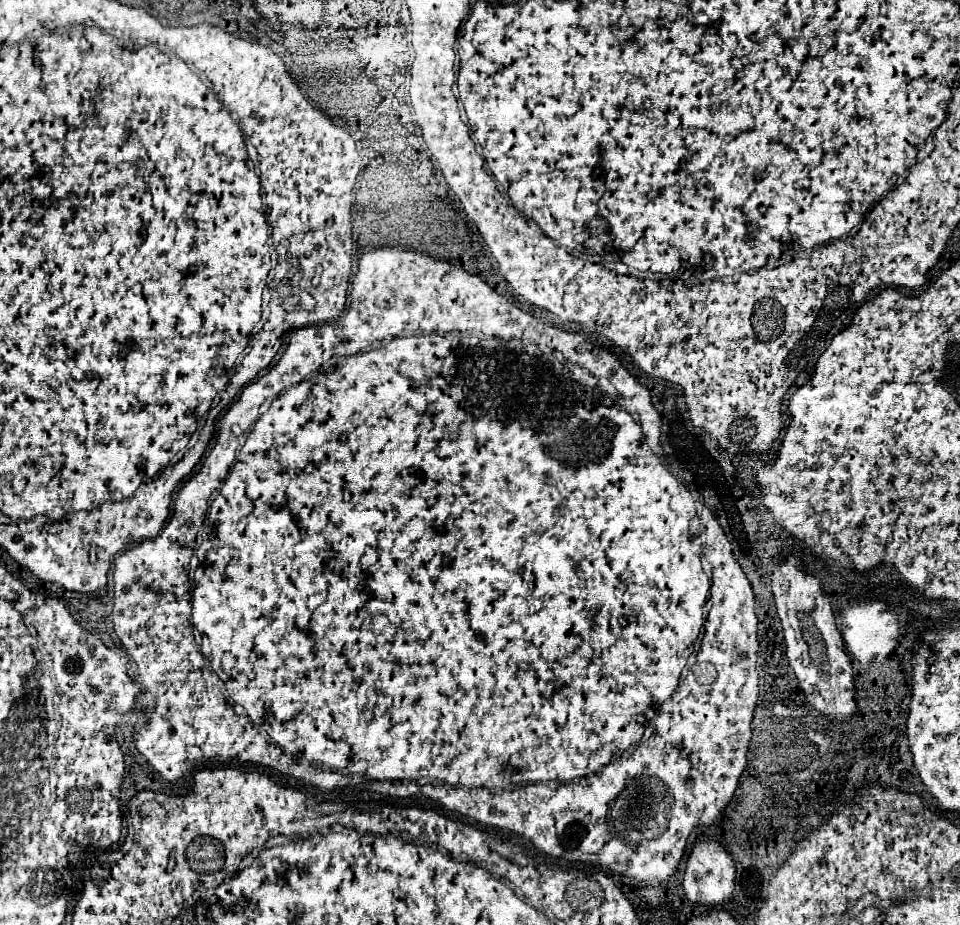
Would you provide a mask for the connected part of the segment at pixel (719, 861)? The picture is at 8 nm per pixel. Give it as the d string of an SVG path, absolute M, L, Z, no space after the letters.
M699 839L687 861L683 889L685 897L693 903L701 901L701 905L705 907L723 907L723 903L731 899L731 893L735 889L735 863L731 855L717 841Z

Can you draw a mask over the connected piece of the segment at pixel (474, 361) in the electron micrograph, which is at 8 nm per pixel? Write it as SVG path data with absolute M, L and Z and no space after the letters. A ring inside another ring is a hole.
M365 247L365 251L363 251L363 253L361 253L361 255L359 255L359 263L357 263L357 273L355 273L355 275L353 275L353 281L351 281L351 293L349 293L349 309L347 309L347 313L345 313L345 315L343 315L343 317L341 317L341 319L339 319L339 321L333 321L333 323L323 323L323 325L311 325L311 327L301 327L301 329L297 329L297 331L293 331L293 335L291 335L291 341L289 341L289 345L287 345L287 349L285 349L285 351L283 351L283 355L281 355L281 358L280 358L280 360L279 360L279 361L278 361L278 363L277 363L277 365L275 365L275 366L274 366L274 367L273 367L273 368L271 368L271 369L270 369L270 370L269 370L269 371L268 371L268 373L266 373L266 374L265 374L265 375L264 375L264 376L263 376L263 377L259 377L259 379L257 379L257 381L253 381L253 383L249 383L249 385L247 385L247 387L245 387L245 389L243 389L243 393L241 393L241 397L239 397L239 401L237 401L237 403L235 403L235 405L233 405L233 407L231 407L231 409L229 409L229 411L227 411L227 413L225 413L225 415L223 415L223 417L221 417L221 419L219 419L219 431L217 431L217 439L215 439L215 445L213 445L213 447L211 447L211 451L209 451L209 453L207 453L207 457L205 457L205 461L203 461L203 465L201 465L201 469L199 469L199 471L197 471L197 473L195 473L195 475L193 475L193 477L191 477L191 479L189 479L189 481L187 481L187 483L185 483L185 485L183 485L183 487L181 487L181 489L178 489L178 485L177 485L177 489L175 489L175 491L174 491L174 492L173 492L173 495L172 495L172 503L171 503L171 505L170 505L170 506L171 506L171 508L170 508L170 510L171 510L171 511L170 511L170 515L171 515L171 512L172 512L172 504L173 504L173 501L174 501L174 499L175 499L175 509L173 509L173 515L171 515L171 517L170 517L170 516L169 516L169 518L168 518L168 519L167 519L167 525L166 525L166 522L165 522L165 524L164 524L164 526L163 526L163 527L162 527L162 529L161 529L161 533L159 533L159 535L157 535L157 537L155 537L155 539L153 539L153 538L147 538L147 539L145 539L145 541L143 541L143 543L141 543L141 542L142 542L142 541L139 541L139 543L137 543L137 544L135 544L135 545L133 545L133 546L134 546L134 547L135 547L135 546L137 546L137 547L165 547L165 549L163 549L163 551L131 551L131 549L129 549L129 551L125 551L125 553L121 553L121 555L119 555L119 557L115 557L115 559L113 559L113 561L111 561L111 565L112 565L112 564L114 564L114 562L115 562L115 573L113 573L113 581L115 581L115 585L113 585L113 595L115 595L115 605L113 605L113 629L121 629L121 637L123 637L123 639L125 639L125 637L127 637L127 635L129 635L129 637L131 637L131 631L133 631L133 633L135 633L135 635L133 635L133 639L135 639L135 641L133 641L133 661L135 661L135 663L137 663L137 665L141 665L141 663L143 663L143 665L145 665L145 663L147 663L147 669L149 669L149 665L151 665L151 667L153 667L153 665L155 665L155 689L143 689L143 693L142 693L142 694L144 694L144 695L143 695L143 696L144 696L144 699L146 699L146 704L147 704L147 709L149 709L149 715L151 715L151 721L147 721L147 725L143 725L143 727L137 727L137 729L135 729L135 743L137 743L137 749L139 749L139 753L141 753L141 755L145 755L145 757L147 757L147 761L149 761L149 763L151 763L151 765L153 765L153 767L155 767L155 769L157 769L157 771L159 771L159 773L161 773L161 775L163 775L163 777L165 777L165 779L167 779L167 781L177 781L177 779L181 779L181 777L185 777L185 775L187 775L187 773L189 773L189 771L190 771L190 772L191 772L191 773L193 773L193 772L194 772L194 771L195 771L195 772L197 772L197 771L199 771L199 770L201 770L201 769L203 769L203 768L207 768L207 767L208 767L208 766L209 766L209 763L210 763L210 764L211 764L211 763L215 763L215 762L212 762L212 761L218 761L218 763L219 763L219 764L220 764L220 768L224 768L224 767L233 767L233 766L235 766L235 767L236 767L236 763L239 763L239 761L235 761L235 763L231 763L231 761L233 761L233 759L241 759L241 757L239 757L239 755L241 755L241 753L239 753L239 751L241 751L241 745L243 745L243 727L245 727L245 725L243 725L243 723L245 723L245 719L247 719L247 723L249 723L249 717L251 717L251 721L253 721L253 723L255 723L255 725L259 725L259 727L261 727L261 729L263 729L263 731L265 731L265 733L267 733L267 735L269 735L269 737L271 737L271 739L273 739L273 743L277 743L277 745L279 745L279 747L283 747L283 749L285 749L285 751L291 751L291 753L293 753L293 755L295 755L295 757L297 757L297 755L299 755L299 759L301 759L301 761L309 761L309 763L321 763L321 765L329 765L329 767L335 767L335 769L347 769L347 771L349 771L349 773L359 773L359 775L363 775L363 777L371 777L371 779L375 779L375 781L403 781L403 783L405 783L405 781L407 781L407 783L409 783L409 781L417 781L417 783L449 783L449 785L439 785L439 787L431 787L431 795L429 795L429 797L431 797L431 799L437 799L437 801L441 801L441 803L443 803L443 805L445 805L445 807L447 807L447 809L451 809L451 811L459 811L459 813L461 813L461 815L465 815L465 817L469 817L469 819L473 819L473 821L481 821L481 823L487 823L487 825L493 825L493 827L499 827L499 829L505 829L505 831L513 831L513 833L519 833L519 835L523 835L523 837L527 837L527 839L529 839L529 841L531 841L531 843L533 843L533 845L535 845L535 847L537 847L537 849L541 849L541 851L545 851L545 853L547 853L547 855L553 855L553 857L557 857L557 859L567 859L567 861L581 861L581 863L595 863L595 865L603 865L603 867L607 867L607 869L611 869L611 871L615 871L615 873L619 873L619 875L623 875L623 877L629 877L629 879L641 879L641 881L643 881L643 883L649 883L649 881L651 881L651 879L659 879L659 881L665 881L665 879L669 879L669 877L673 877L673 875L675 875L675 871L677 871L677 867L679 867L679 863L681 863L681 859L683 859L683 855L685 855L685 847L687 847L687 839L689 839L689 835L691 835L691 831L695 831L695 829L701 829L701 831L707 831L707 829L709 829L709 827L711 827L711 825L713 825L713 823L715 823L715 819L717 819L717 817L719 817L719 815L721 815L721 813L723 813L723 809L725 809L725 807L727 807L727 803L729 803L729 801L731 801L731 797L733 797L733 793L735 793L735 791L737 791L737 787L739 787L739 779L741 779L741 773L743 773L743 769L745 769L745 765L747 765L747 751L749 751L749 741L751 741L751 721L753 721L753 711L755 711L755 705L757 705L757 687L759 687L759 675L757 675L757 667L755 667L755 661L757 661L757 649L759 649L759 641L757 641L757 617L755 617L755 597L753 597L753 591L751 591L751 583L749 583L749 581L747 581L747 577L745 577L745 573L743 573L743 571L741 571L741 567L740 567L740 565L739 565L739 563L738 563L738 562L737 562L737 561L736 561L736 560L735 560L735 557L734 557L734 555L733 555L733 553L731 553L731 544L730 544L730 543L729 543L729 541L727 541L727 537L725 537L725 533L723 533L723 529L721 529L721 525L719 525L719 521L717 521L717 519L715 519L715 517L713 517L713 513L711 513L711 511L709 511L709 509L705 509L705 507L703 507L703 511L701 511L701 513L699 513L699 517L697 517L697 513L695 513L695 505L693 505L693 497L691 497L691 493L689 493L689 491L687 491L687 489L685 489L685 487L683 487L683 485L681 485L681 483L679 483L679 481L677 481L677 479L675 479L675 477L673 477L673 475L671 475L671 473L669 473L669 471L667 471L667 469L665 469L665 467L663 467L663 465L661 465L661 461L659 461L659 456L658 456L658 455L655 455L655 454L654 454L654 452L653 452L653 451L652 451L652 449L651 449L651 447L650 447L650 446L649 446L649 444L655 444L655 445L656 445L656 444L659 444L659 442L660 442L660 435L661 435L661 416L660 416L660 415L659 415L659 423L657 423L657 415L659 415L659 413L658 413L658 412L657 412L657 411L656 411L656 409L655 409L655 408L654 408L654 406L653 406L653 404L652 404L652 401L651 401L651 396L650 396L650 391L649 391L649 390L648 390L648 389L645 389L645 385L639 385L639 381L637 381L637 379L633 379L633 375L631 375L631 373L629 373L629 371L627 371L627 369L625 369L625 367L621 367L621 369L619 369L619 359L615 359L615 355L611 355L611 353L609 353L609 351L607 351L607 349L601 349L601 347L597 347L597 345L593 345L593 343L592 343L592 342L590 342L590 341L589 341L589 340L587 340L587 339L585 339L585 337L583 337L583 335L579 335L579 333L565 333L565 321L563 321L563 319L559 319L559 317L555 317L555 315L553 315L553 313L547 313L547 311L545 311L545 309L539 309L539 307L535 307L535 305L525 305L525 303L523 303L523 305L521 305L521 303L519 303L519 299L517 299L517 293L515 293L515 289L511 289L511 301L509 301L509 299L505 299L505 297L501 297L501 291L497 291L497 289L495 289L495 287L489 287L489 285L487 285L487 283L485 283L485 281L483 281L483 279L481 279L481 277L479 277L479 275L473 275L473 273L469 273L469 271L465 271L465 269L463 269L463 267L455 267L455 265L451 265L451 263L447 263L447 261L441 261L441 259L433 259L433 257L429 257L429 255L425 255L425 253L417 253L417 251L407 251L407 249L401 249L401 247L377 247L377 249L367 249L367 247ZM220 488L221 488L221 491L219 491L219 495L217 495L217 497L215 497L215 501L213 501L213 503L211 503L211 513L207 513L207 511L209 511L209 501L211 501L211 497L213 497L213 493L215 493L215 491L217 491L217 490L219 490L219 489L220 489ZM201 527L203 527L203 543L201 543L201 547L199 547L199 551L197 551L197 533L199 533L199 531L201 531ZM193 551L197 551L197 557L199 557L199 565L197 565L197 571L195 571L195 577L193 577L193 605L191 605L191 583L189 583L189 575L187 575L187 573L189 573L189 571L187 571L187 569L189 569L189 565L187 565L187 557L193 557ZM701 551L703 551L703 557L705 557L705 561L707 561L707 565L709 565L709 571L711 571L711 580L712 580L712 585L711 585L711 589L709 589L709 579L707 579L707 575L705 575L705 573L703 573L703 569L701 569ZM201 591L203 591L203 603L199 603L199 597L197 597L197 593L201 593ZM705 601L707 601L707 621L703 621L703 617L701 617L701 611L703 611L703 609L701 609L701 607L703 607L703 605L705 605ZM191 609L193 609L193 611L195 611L195 629L197 629L197 631L199 631L199 633L201 633L201 637L203 637L203 645L201 645L201 651L199 651L199 645L197 645L197 643L195 643L195 635L193 635L193 625L191 625ZM223 683L225 683L225 687L227 687L227 691L229 691L229 695L231 695L231 699L233 699L233 701L235 701L235 703L237 703L237 705L241 705L241 707L245 707L245 711L247 711L247 715L249 715L249 717L247 717L247 715L241 715L241 713L243 713L243 711L239 711L239 709L237 709L237 705L235 705L235 703L231 703L231 701L227 701L227 697L225 697L225 687L223 687ZM539 781L573 781L573 783L539 783ZM453 785L463 785L463 787L487 787L487 789L455 789L455 787L453 787ZM493 787L497 787L497 789L505 789L505 787L511 787L511 789L507 789L507 791L499 791L499 793L491 793L491 791L489 791L489 789L493 789Z

